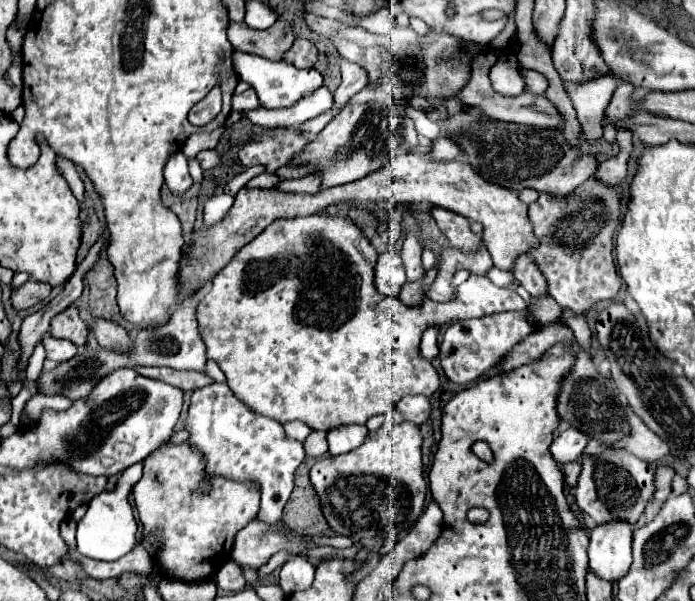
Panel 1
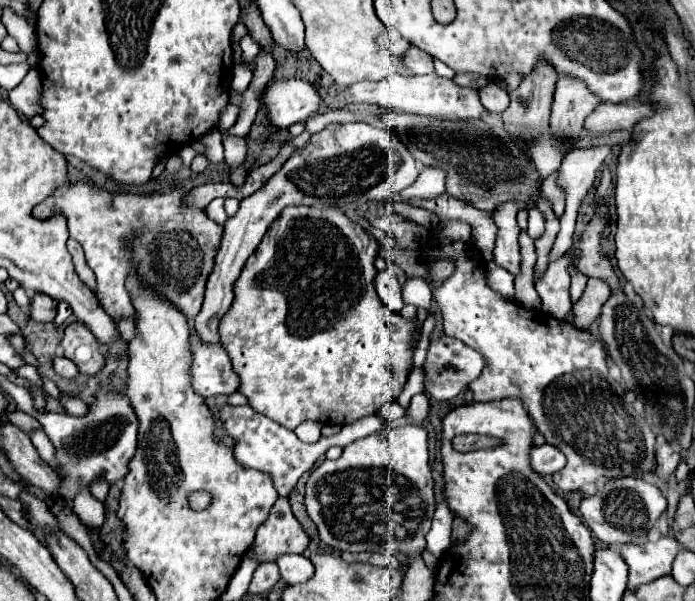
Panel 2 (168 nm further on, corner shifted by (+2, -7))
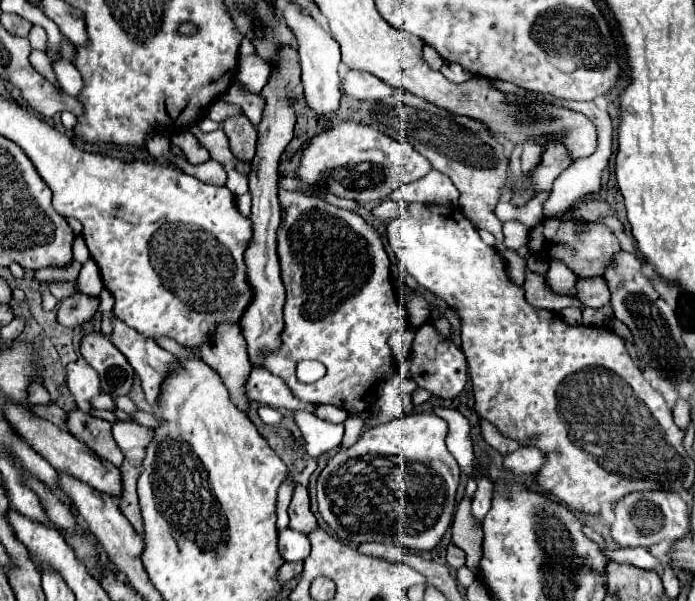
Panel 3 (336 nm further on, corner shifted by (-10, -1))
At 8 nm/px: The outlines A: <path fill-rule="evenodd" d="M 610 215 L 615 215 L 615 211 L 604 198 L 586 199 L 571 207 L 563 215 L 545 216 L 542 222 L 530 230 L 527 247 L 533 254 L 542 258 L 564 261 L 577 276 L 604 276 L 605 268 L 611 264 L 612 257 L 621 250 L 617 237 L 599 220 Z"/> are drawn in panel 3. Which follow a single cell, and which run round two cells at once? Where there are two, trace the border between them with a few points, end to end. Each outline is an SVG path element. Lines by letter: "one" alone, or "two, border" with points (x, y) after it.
A: one

